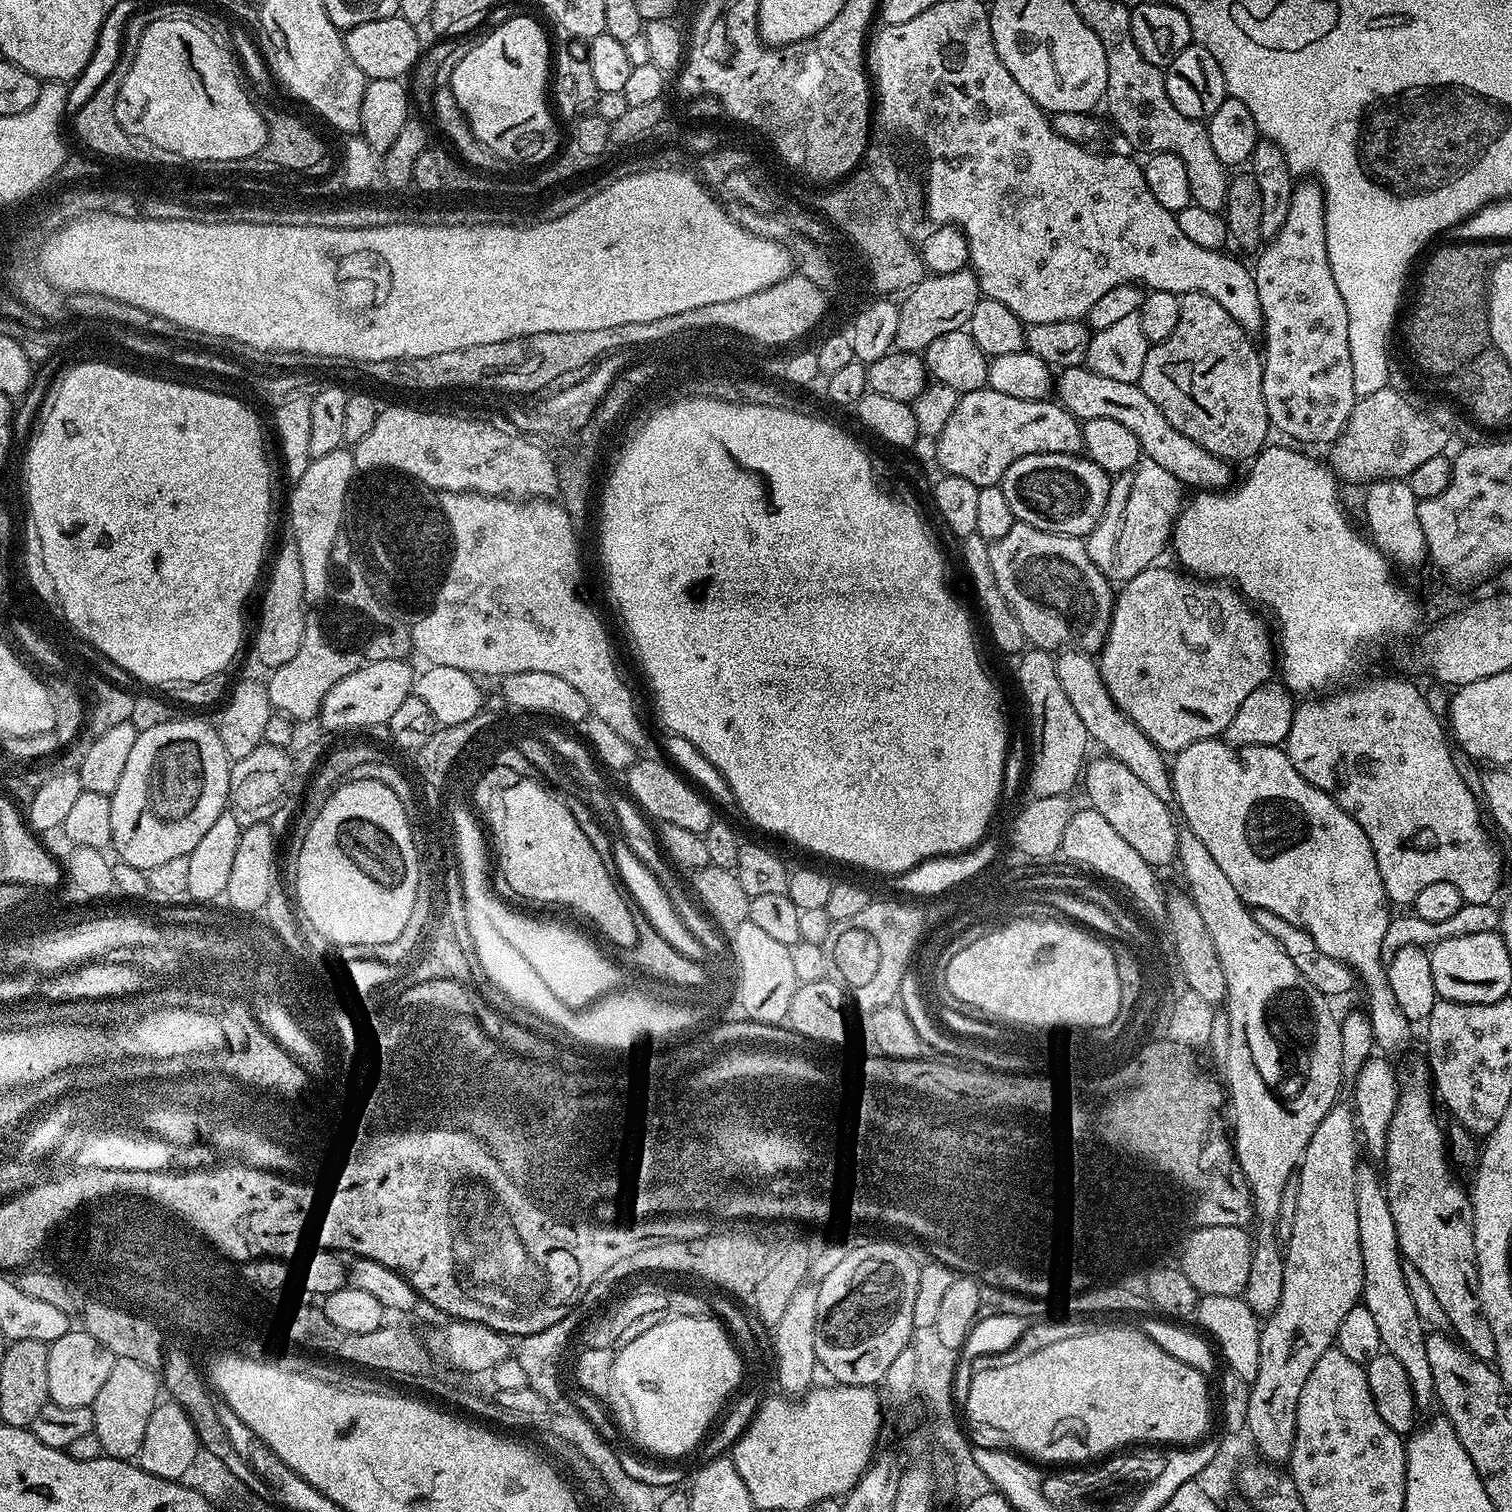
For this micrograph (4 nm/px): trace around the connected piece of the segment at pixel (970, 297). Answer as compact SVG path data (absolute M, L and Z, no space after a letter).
M971 269L927 275L901 299L903 302L900 302L899 307L895 349L918 354L928 348L935 338L965 329L970 317L973 316L974 307L981 298L980 284Z

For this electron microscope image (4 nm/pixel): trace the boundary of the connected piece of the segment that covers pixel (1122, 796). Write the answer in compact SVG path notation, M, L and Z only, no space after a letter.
M1100 754L1097 760L1089 759L1082 773L1082 788L1083 784L1088 791L1087 803L1102 814L1102 818L1106 818L1106 822L1110 822L1110 826L1114 826L1114 830L1118 830L1118 834L1122 834L1122 838L1126 838L1130 847L1138 850L1148 864L1161 866L1176 860L1179 831L1173 809L1164 804L1162 798L1158 798L1154 790L1149 790L1133 772L1126 770L1120 760L1107 754Z

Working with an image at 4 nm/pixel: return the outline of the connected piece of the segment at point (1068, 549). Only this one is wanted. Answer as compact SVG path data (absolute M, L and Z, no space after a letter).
M1018 522L1006 538L989 543L988 553L994 582L1014 610L1029 645L1045 650L1071 645L1082 652L1099 653L1112 624L1114 584L1094 566L1081 537L1059 536Z

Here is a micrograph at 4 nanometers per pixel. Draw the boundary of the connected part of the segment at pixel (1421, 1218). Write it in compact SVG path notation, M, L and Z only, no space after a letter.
M1423 1059L1412 1060L1405 1066L1404 1072L1399 1073L1398 1081L1400 1083L1400 1093L1398 1094L1398 1104L1394 1110L1394 1118L1390 1118L1390 1126L1386 1134L1386 1150L1382 1157L1382 1183L1384 1193L1390 1202L1390 1214L1394 1217L1394 1230L1398 1230L1398 1246L1400 1247L1400 1255L1404 1257L1407 1263L1414 1266L1414 1270L1418 1270L1418 1274L1422 1274L1422 1278L1426 1278L1430 1290L1434 1290L1434 1294L1438 1297L1438 1302L1442 1302L1442 1310L1446 1310L1446 1318L1448 1319L1448 1328L1454 1333L1455 1339L1463 1345L1471 1356L1477 1356L1479 1360L1492 1362L1496 1359L1496 1347L1494 1346L1494 1333L1490 1330L1490 1322L1486 1322L1486 1314L1482 1314L1482 1302L1478 1298L1478 1270L1476 1269L1476 1251L1474 1250L1474 1226L1472 1225L1472 1198L1462 1185L1456 1181L1456 1176L1452 1173L1454 1169L1453 1161L1450 1159L1450 1149L1446 1139L1445 1129L1440 1129L1440 1124L1436 1121L1436 1116L1432 1113L1432 1100L1434 1104L1434 1085L1430 1079L1430 1073L1427 1063Z

